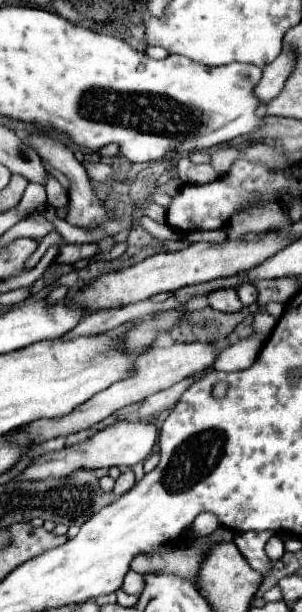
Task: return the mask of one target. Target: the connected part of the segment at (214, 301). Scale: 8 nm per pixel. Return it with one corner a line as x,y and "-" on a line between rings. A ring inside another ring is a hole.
214,290
206,296
208,306
220,312
238,312
242,308
242,302
238,300
236,290

